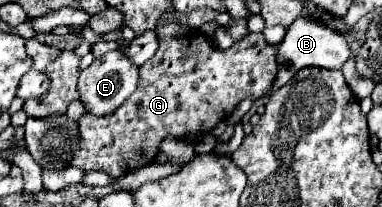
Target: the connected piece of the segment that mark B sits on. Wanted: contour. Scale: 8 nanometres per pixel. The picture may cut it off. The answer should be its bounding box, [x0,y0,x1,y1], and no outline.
[271,16,351,92]

